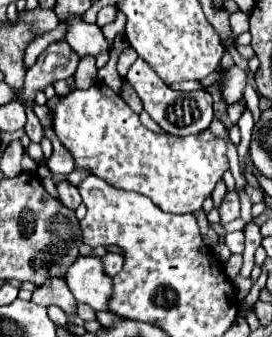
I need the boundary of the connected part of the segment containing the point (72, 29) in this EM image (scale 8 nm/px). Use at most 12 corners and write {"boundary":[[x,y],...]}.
{"boundary":[[67,20],[67,44],[79,58],[109,50],[101,28]]}

